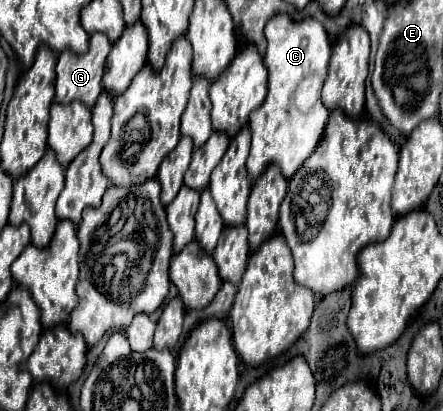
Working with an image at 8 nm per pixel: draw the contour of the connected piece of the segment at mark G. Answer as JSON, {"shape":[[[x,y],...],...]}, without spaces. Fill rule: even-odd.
{"shape":[[[92,33],[90,35],[90,49],[84,55],[76,55],[72,51],[62,51],[58,55],[58,63],[56,63],[56,103],[72,103],[72,101],[82,101],[84,105],[92,107],[98,99],[98,95],[102,93],[102,75],[104,75],[104,65],[106,65],[106,57],[110,53],[112,43],[108,41],[108,37],[104,37],[104,33]]]}

